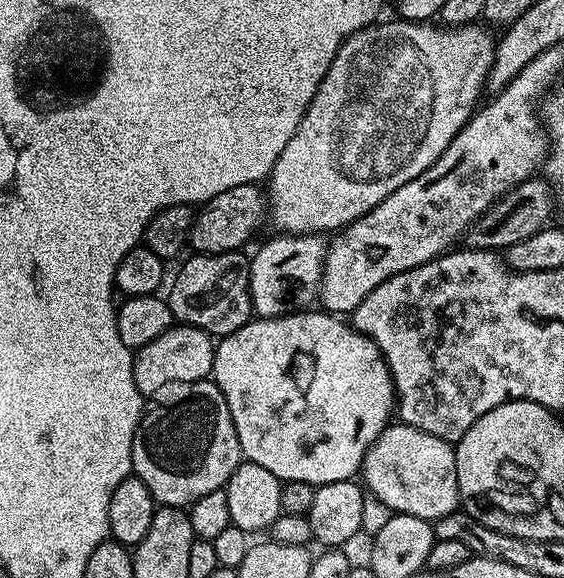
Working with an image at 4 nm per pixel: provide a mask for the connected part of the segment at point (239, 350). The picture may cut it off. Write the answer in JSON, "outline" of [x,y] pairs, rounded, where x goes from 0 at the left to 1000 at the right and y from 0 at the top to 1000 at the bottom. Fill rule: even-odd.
{"outline":[[[514,538],[500,548],[456,548],[441,554],[424,573],[390,585],[378,606],[378,642],[374,657],[385,664],[388,676],[395,676],[395,690],[402,690],[402,704],[410,711],[410,725],[417,732],[417,753],[424,753],[424,773],[433,796],[459,801],[459,808],[473,808],[480,822],[488,822],[498,834],[535,832],[557,843],[615,832],[635,824],[642,801],[647,799],[647,784],[665,766],[665,760],[691,734],[700,715],[700,675],[697,652],[690,647],[686,628],[672,607],[672,600],[656,583],[628,569],[624,561],[612,562],[603,547],[582,538],[548,542],[555,538]]]}

